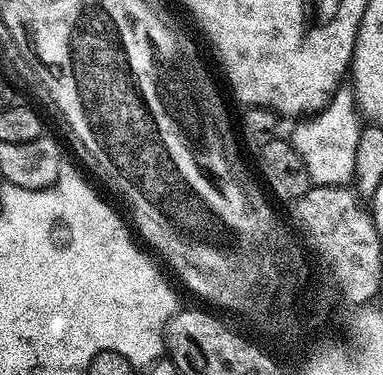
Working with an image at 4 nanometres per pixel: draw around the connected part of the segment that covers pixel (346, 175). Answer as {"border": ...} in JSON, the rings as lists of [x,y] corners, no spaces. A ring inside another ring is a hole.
{"border":[[[340,87],[322,109],[306,118],[289,133],[293,150],[305,162],[312,185],[347,186],[354,181],[354,158],[357,151],[357,140],[361,129],[361,112],[355,103],[355,94],[350,87]]]}

